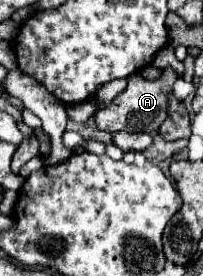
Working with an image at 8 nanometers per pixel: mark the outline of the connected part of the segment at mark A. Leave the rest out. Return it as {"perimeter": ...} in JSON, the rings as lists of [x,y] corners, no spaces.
{"perimeter":[[[166,69],[162,71],[162,75],[154,81],[144,79],[140,73],[130,75],[128,77],[128,87],[102,111],[98,111],[94,115],[96,125],[102,131],[158,131],[158,127],[164,123],[164,119],[168,117],[168,97],[172,93],[172,85],[176,83],[178,75],[174,69]]]}

